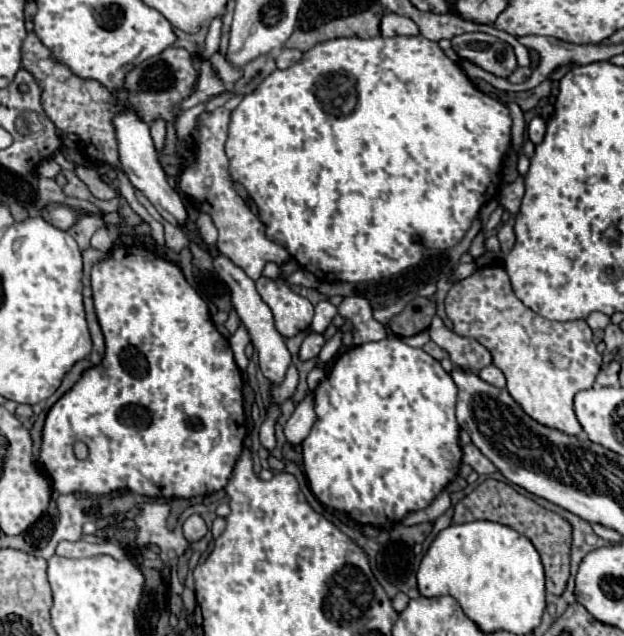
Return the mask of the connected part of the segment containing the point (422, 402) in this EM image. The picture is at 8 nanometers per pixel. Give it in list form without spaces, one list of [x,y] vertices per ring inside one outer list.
[[[400,337],[382,339],[378,343],[364,343],[364,345],[358,345],[358,347],[352,347],[348,351],[344,351],[336,359],[336,363],[332,365],[330,375],[324,377],[320,381],[320,385],[316,387],[316,391],[314,391],[316,423],[312,425],[308,437],[302,441],[304,473],[308,477],[308,485],[310,485],[312,493],[316,495],[316,499],[320,503],[324,503],[326,507],[330,507],[330,509],[336,509],[336,511],[348,515],[350,519],[354,519],[360,525],[372,525],[372,527],[384,529],[384,531],[390,531],[396,523],[402,521],[404,515],[408,515],[412,511],[426,509],[434,501],[434,497],[438,497],[438,493],[442,493],[444,487],[458,475],[458,469],[462,465],[462,447],[460,447],[460,441],[458,441],[460,425],[456,421],[456,393],[458,393],[458,387],[452,381],[452,377],[442,369],[440,361],[430,357],[420,347],[406,345]]]

